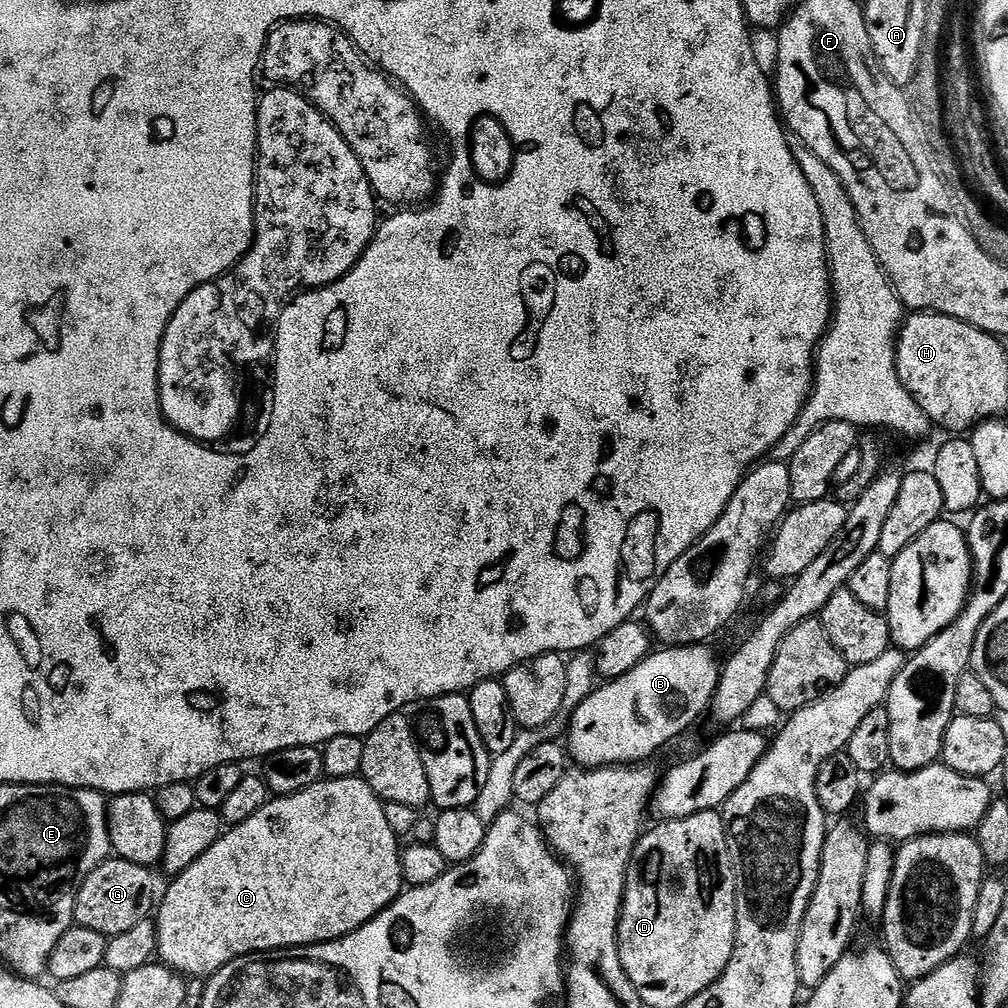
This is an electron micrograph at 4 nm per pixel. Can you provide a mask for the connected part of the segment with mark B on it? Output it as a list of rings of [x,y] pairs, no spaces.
[[[703,643],[655,649],[629,674],[594,688],[585,702],[579,704],[575,714],[569,717],[566,744],[571,759],[585,768],[635,765],[653,759],[658,750],[682,735],[704,712],[709,711],[722,671],[721,661],[710,647]]]

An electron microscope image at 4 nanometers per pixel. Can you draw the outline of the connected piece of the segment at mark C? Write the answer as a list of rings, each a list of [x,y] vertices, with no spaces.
[[[360,776],[338,778],[337,780],[325,778],[298,794],[276,796],[269,800],[266,806],[262,806],[262,810],[258,810],[258,814],[254,814],[254,818],[246,818],[246,822],[231,825],[218,838],[218,842],[214,842],[214,846],[210,846],[210,850],[206,850],[206,854],[202,854],[202,858],[198,858],[198,862],[191,864],[185,872],[179,873],[173,879],[176,881],[169,886],[165,896],[163,893],[158,904],[158,911],[154,916],[158,934],[156,951],[159,959],[173,971],[181,973],[185,977],[210,978],[230,962],[243,956],[250,956],[254,952],[275,952],[309,944],[324,944],[327,940],[340,940],[361,928],[366,922],[370,922],[382,910],[389,908],[406,888],[400,861],[402,840],[401,837],[394,834],[394,830],[390,830],[390,822],[386,820],[384,805],[384,801],[374,794],[372,787]]]

